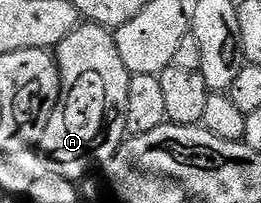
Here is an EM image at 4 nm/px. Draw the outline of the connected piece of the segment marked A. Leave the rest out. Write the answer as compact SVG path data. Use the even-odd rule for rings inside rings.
M80 23L59 43L53 55L59 65L59 105L37 148L50 172L79 182L94 164L99 166L110 160L123 145L132 74L121 62L121 54L117 54L114 35L100 24Z

